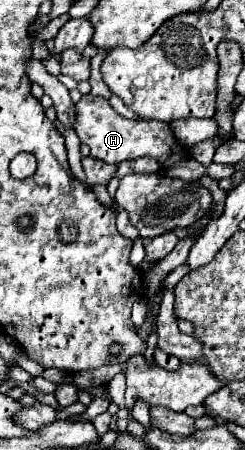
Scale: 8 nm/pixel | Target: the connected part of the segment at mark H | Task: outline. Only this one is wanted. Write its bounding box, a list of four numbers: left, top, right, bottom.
[75,95,185,167]

